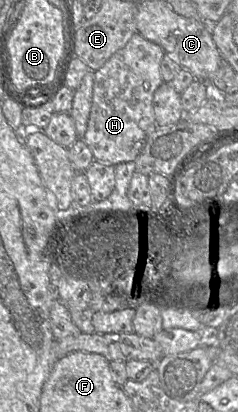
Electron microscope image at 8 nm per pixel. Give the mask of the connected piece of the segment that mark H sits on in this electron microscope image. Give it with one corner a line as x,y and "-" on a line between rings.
136,32
124,47
94,72
91,111
82,138
94,160
113,166
135,161
158,128
153,111
153,95
164,82
160,72
164,55
162,47

